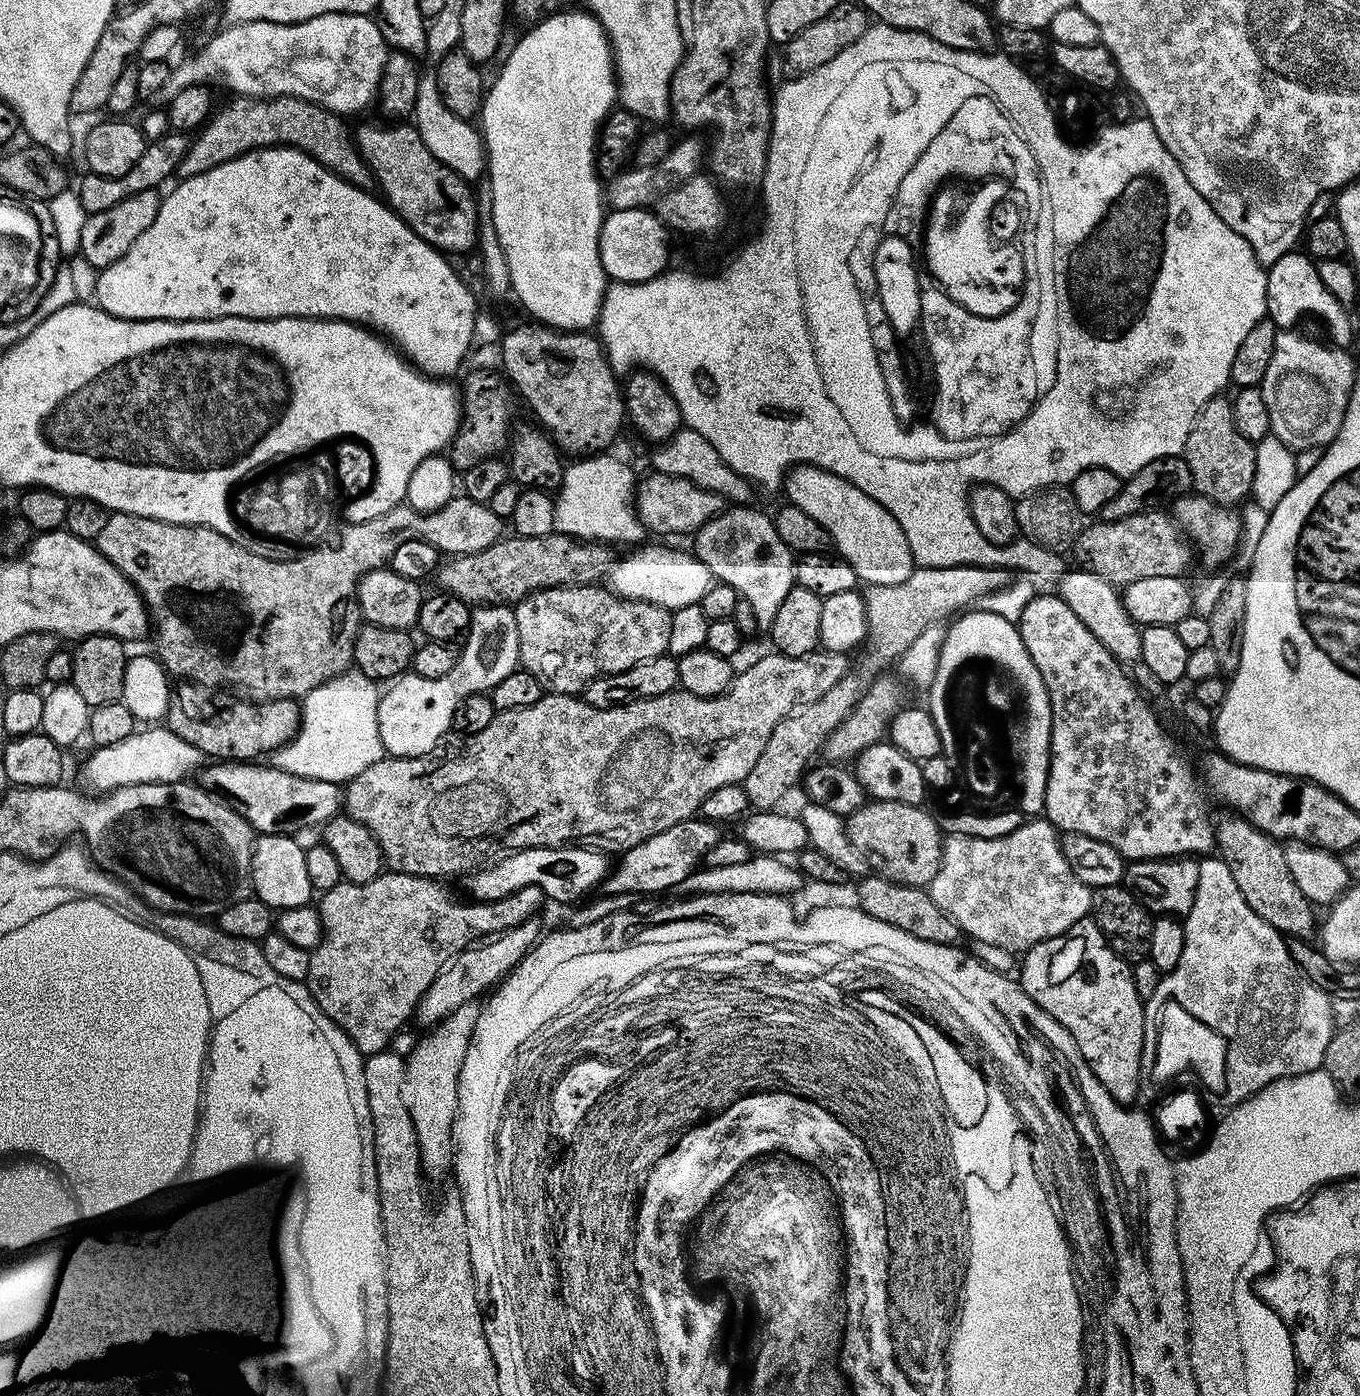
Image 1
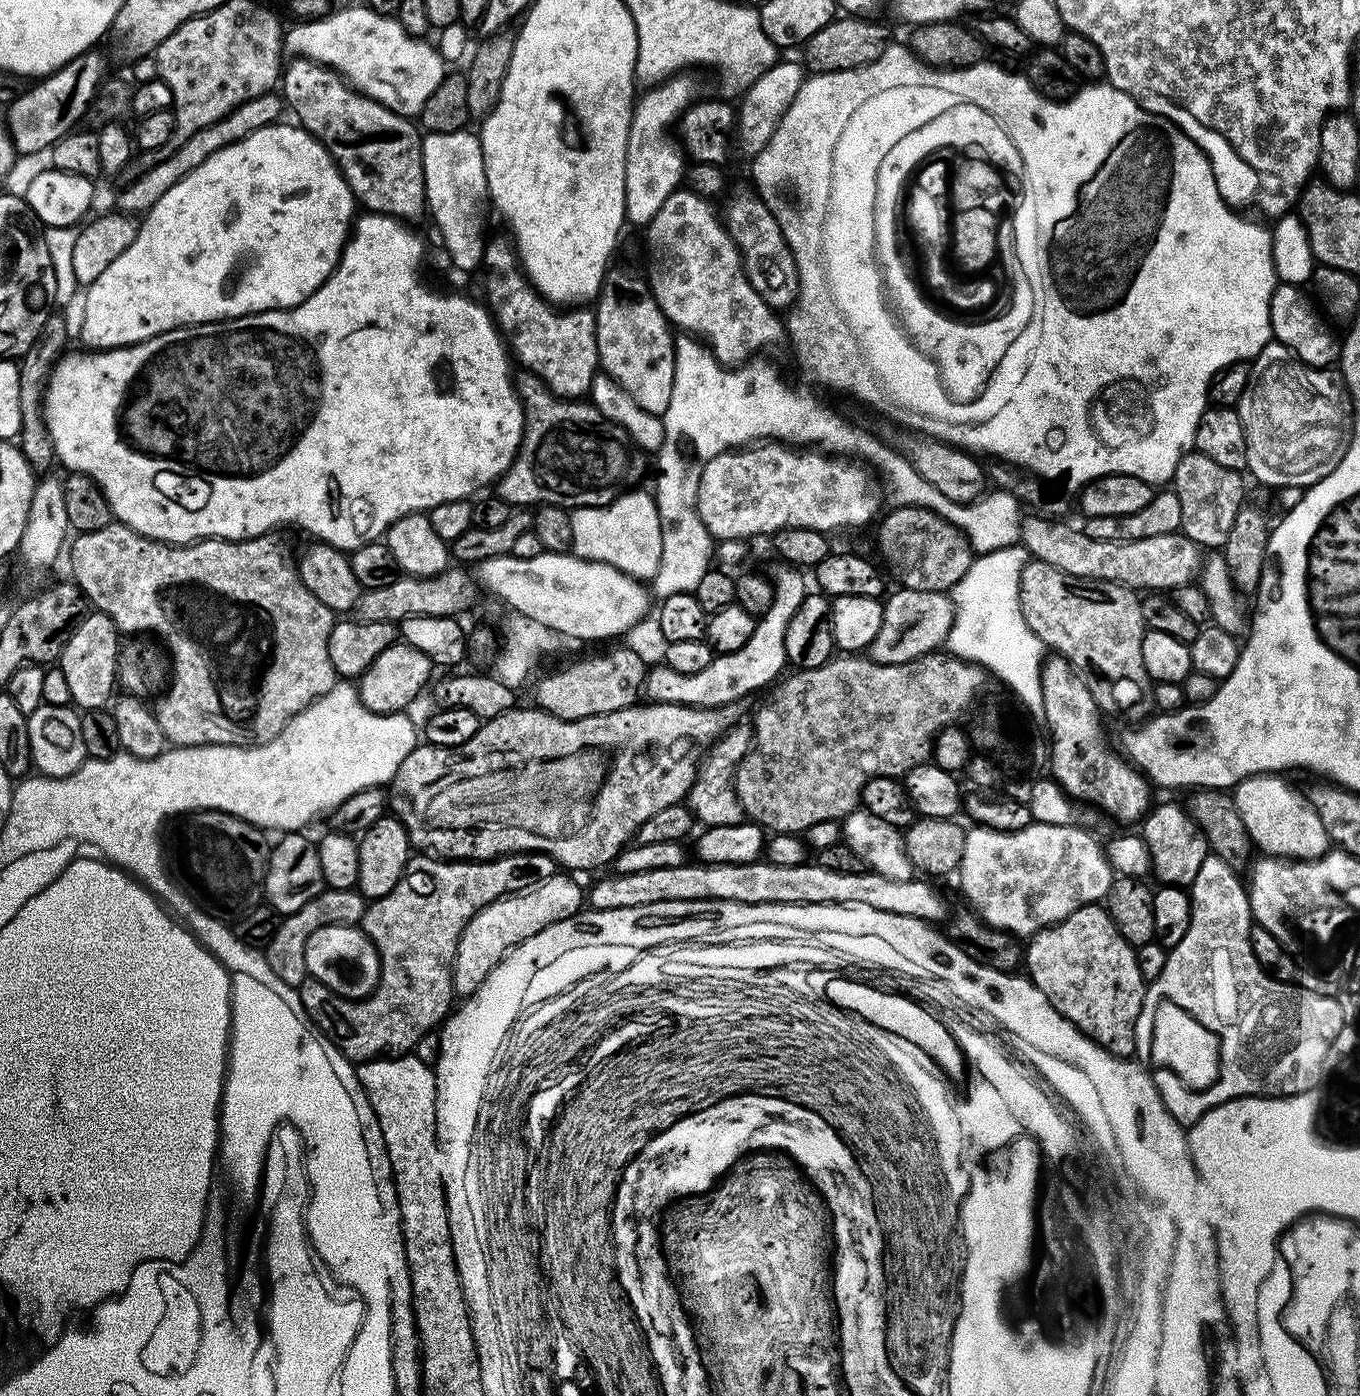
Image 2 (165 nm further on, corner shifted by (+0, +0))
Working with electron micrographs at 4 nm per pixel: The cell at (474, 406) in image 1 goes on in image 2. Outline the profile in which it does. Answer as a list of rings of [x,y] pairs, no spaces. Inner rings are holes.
[[[520,370],[515,373],[514,383],[520,405],[524,408],[524,437],[512,457],[512,465],[502,471],[494,485],[495,495],[517,509],[529,506],[556,504],[560,508],[575,510],[578,508],[597,508],[614,502],[621,494],[635,489],[644,476],[650,460],[646,453],[637,446],[610,418],[606,418],[591,402],[583,399],[565,400],[555,396],[548,389],[546,382],[534,373]]]

